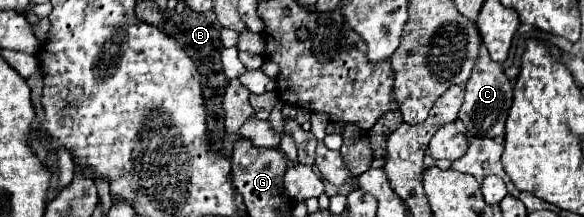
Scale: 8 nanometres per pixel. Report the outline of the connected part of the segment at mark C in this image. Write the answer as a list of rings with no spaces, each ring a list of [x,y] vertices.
[[[481,44],[475,68],[471,72],[471,78],[467,80],[465,104],[461,106],[459,120],[467,128],[469,136],[477,136],[477,138],[501,136],[505,132],[503,126],[505,126],[505,120],[507,120],[507,112],[511,110],[511,102],[513,102],[513,84],[505,76],[503,66],[499,62],[493,62],[489,58],[487,48]]]

